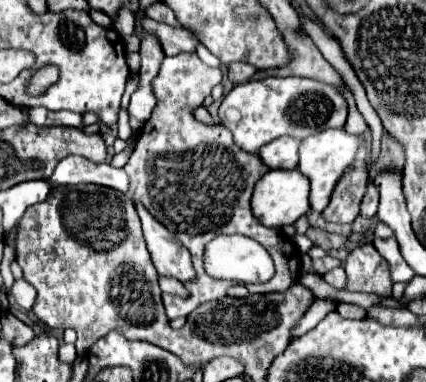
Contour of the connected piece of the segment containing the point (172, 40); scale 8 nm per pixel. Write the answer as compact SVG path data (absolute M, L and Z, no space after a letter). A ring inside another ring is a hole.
M143 18L141 24L137 24L137 28L135 28L137 36L143 36L145 32L157 34L157 38L159 38L167 56L175 56L175 54L181 54L181 52L195 52L197 44L199 44L199 40L189 30L171 28L167 24L155 22L151 18Z

